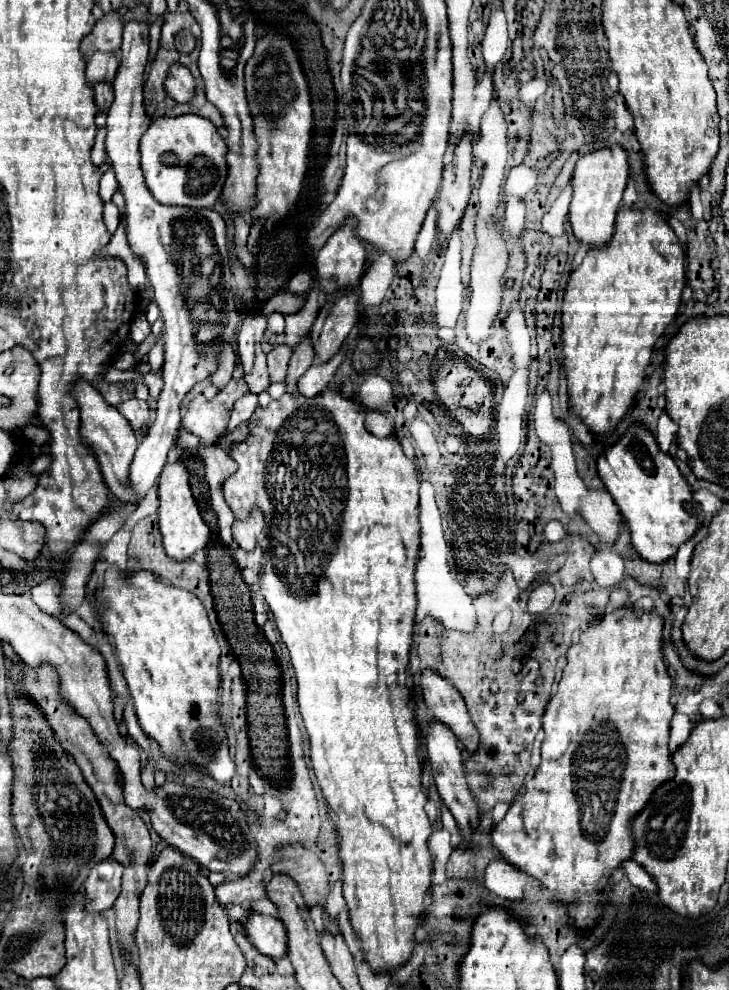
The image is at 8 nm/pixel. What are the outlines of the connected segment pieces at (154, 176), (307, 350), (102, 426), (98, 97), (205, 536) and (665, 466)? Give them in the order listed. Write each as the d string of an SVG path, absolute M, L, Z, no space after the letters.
M188 113L178 117L156 117L140 141L142 169L152 195L164 205L214 207L228 177L228 145L218 127L206 117Z
M306 333L302 337L302 341L294 347L294 353L292 353L292 359L290 359L290 365L288 365L288 377L286 377L288 387L286 387L286 391L296 391L298 377L304 375L310 365L318 362L315 359L314 347L310 345L310 333Z
M78 379L72 385L72 397L76 399L78 407L80 407L80 417L82 417L82 427L80 427L80 435L84 445L94 453L104 483L108 485L110 493L120 499L120 501L132 501L132 493L128 493L128 469L136 451L136 435L128 423L128 419L118 413L116 407L112 407L110 403L106 403L106 399L102 397L102 393L90 385L86 379Z
M96 83L94 101L96 101L98 111L108 111L112 105L112 83Z
M182 463L166 465L160 479L158 479L158 495L160 495L160 507L158 507L158 523L160 523L160 533L164 541L164 551L170 559L176 561L186 561L190 559L198 549L204 549L210 539L210 529L204 523L196 501L190 491L188 483L188 473Z
M636 421L626 433L598 457L598 475L606 491L614 497L626 521L634 549L652 563L662 563L676 555L678 547L704 523L704 511L692 499L692 489L674 459L662 453L652 431Z

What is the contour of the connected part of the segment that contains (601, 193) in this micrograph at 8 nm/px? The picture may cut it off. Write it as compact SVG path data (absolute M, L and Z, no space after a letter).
M622 145L602 147L582 155L572 175L572 203L570 225L580 243L606 245L614 233L614 217L622 203L622 195L628 181L628 153Z

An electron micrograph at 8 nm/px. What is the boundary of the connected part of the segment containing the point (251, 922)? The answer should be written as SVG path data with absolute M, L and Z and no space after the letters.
M250 913L244 921L244 933L252 945L268 955L268 957L282 957L286 953L286 933L284 925L278 917L262 915L262 913Z

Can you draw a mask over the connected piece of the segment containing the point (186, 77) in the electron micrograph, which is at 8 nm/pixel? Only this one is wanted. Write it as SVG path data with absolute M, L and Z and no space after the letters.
M174 63L164 81L164 91L178 103L188 103L196 95L196 81L186 65Z

